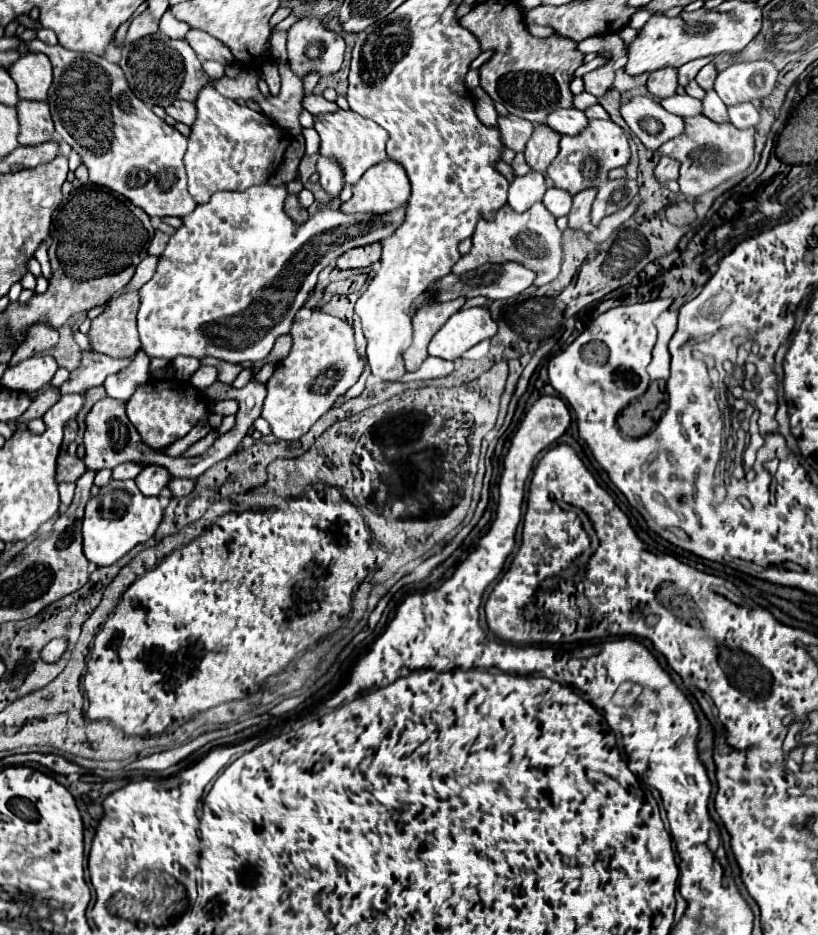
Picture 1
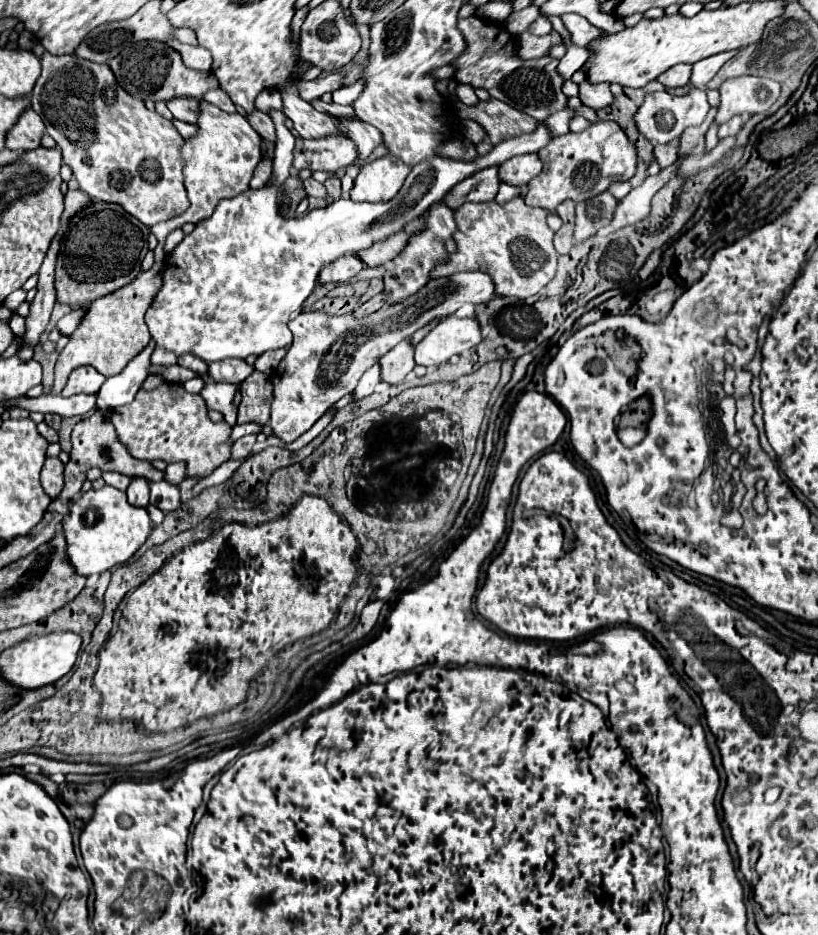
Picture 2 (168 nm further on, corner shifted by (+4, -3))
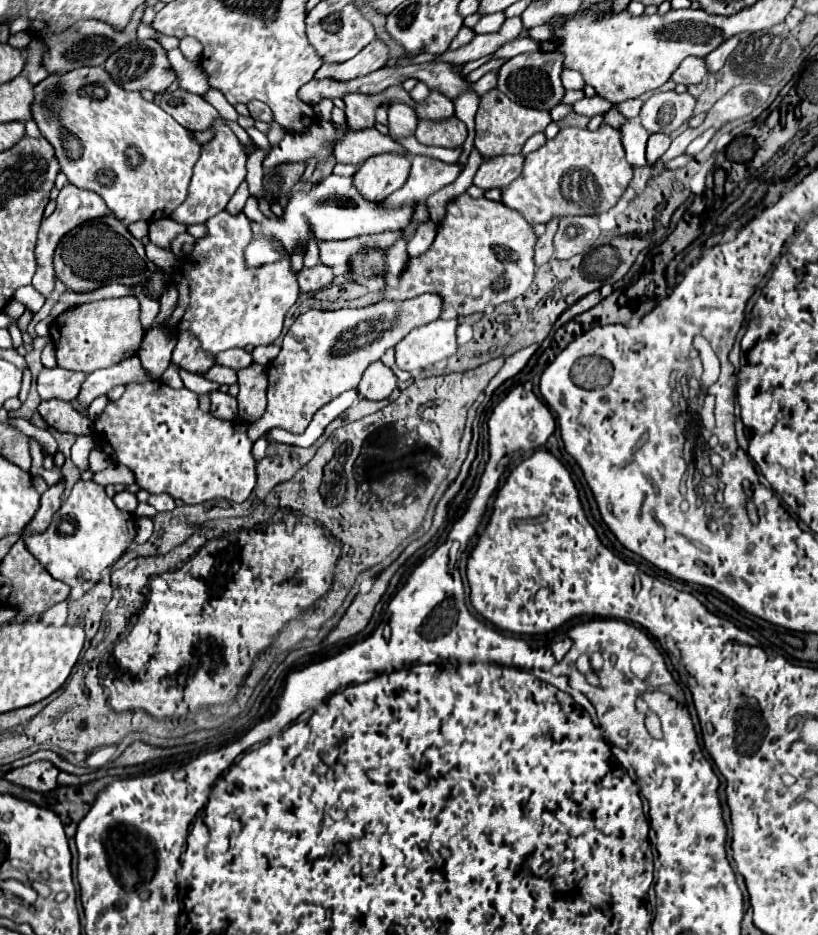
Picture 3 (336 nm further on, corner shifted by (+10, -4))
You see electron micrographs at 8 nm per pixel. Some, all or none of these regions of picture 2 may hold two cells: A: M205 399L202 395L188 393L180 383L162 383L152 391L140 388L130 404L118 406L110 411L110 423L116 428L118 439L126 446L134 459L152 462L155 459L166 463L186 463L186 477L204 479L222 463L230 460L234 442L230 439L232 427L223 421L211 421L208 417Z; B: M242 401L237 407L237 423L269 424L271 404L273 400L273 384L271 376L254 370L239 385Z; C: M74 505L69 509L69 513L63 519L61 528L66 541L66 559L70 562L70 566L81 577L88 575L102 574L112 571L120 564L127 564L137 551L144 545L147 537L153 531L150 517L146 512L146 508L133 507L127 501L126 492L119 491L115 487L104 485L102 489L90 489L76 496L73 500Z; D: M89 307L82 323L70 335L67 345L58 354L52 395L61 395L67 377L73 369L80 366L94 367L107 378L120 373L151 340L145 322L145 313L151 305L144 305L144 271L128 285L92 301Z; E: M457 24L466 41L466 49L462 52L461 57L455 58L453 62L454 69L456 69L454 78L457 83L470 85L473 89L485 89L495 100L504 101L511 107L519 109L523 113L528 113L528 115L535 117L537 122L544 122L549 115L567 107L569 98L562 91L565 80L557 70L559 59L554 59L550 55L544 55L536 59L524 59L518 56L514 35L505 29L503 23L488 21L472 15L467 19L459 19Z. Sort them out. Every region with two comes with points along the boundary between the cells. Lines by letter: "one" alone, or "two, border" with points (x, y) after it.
A: one
B: one
C: one
D: one
E: one

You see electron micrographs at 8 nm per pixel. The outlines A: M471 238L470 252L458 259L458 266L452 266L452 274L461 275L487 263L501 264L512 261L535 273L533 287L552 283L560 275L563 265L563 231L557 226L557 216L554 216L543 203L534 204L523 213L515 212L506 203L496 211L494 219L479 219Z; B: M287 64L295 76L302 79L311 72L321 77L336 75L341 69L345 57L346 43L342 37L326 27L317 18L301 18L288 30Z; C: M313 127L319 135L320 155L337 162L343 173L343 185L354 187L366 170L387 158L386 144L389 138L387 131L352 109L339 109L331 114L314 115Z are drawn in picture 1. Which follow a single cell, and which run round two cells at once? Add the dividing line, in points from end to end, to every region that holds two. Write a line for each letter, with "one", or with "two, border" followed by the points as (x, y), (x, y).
A: one
B: one
C: one

